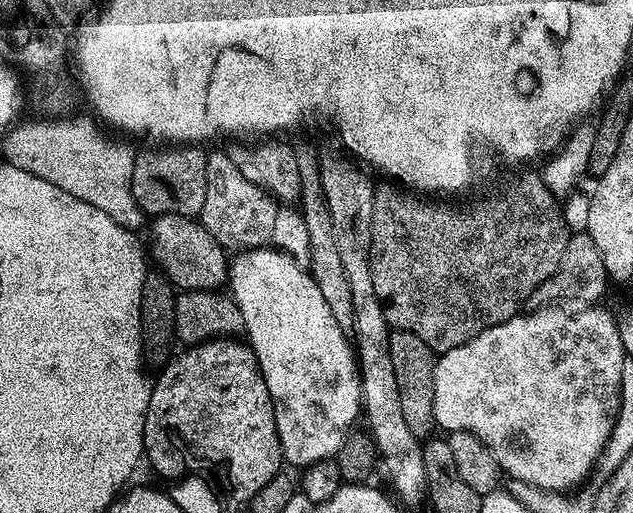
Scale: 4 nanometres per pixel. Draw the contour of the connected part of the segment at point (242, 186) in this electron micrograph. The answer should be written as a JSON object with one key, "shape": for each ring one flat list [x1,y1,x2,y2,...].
{"shape":[[208,155,206,202,200,210,199,220,214,239,225,250,239,251,259,250,272,243,275,218,279,211,277,202,267,191,246,180,239,164,226,155]]}

